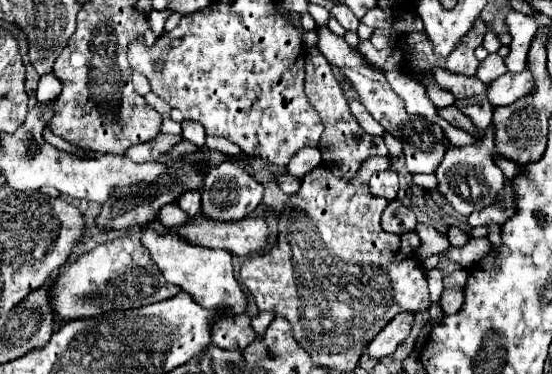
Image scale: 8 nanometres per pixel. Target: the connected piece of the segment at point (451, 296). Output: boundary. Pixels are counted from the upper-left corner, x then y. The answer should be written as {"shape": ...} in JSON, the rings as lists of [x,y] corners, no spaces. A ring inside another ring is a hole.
{"shape":[[[451,287],[451,289],[445,289],[441,293],[441,299],[439,299],[439,307],[443,309],[445,315],[453,315],[461,309],[461,303],[465,301],[465,293],[461,287]]]}

